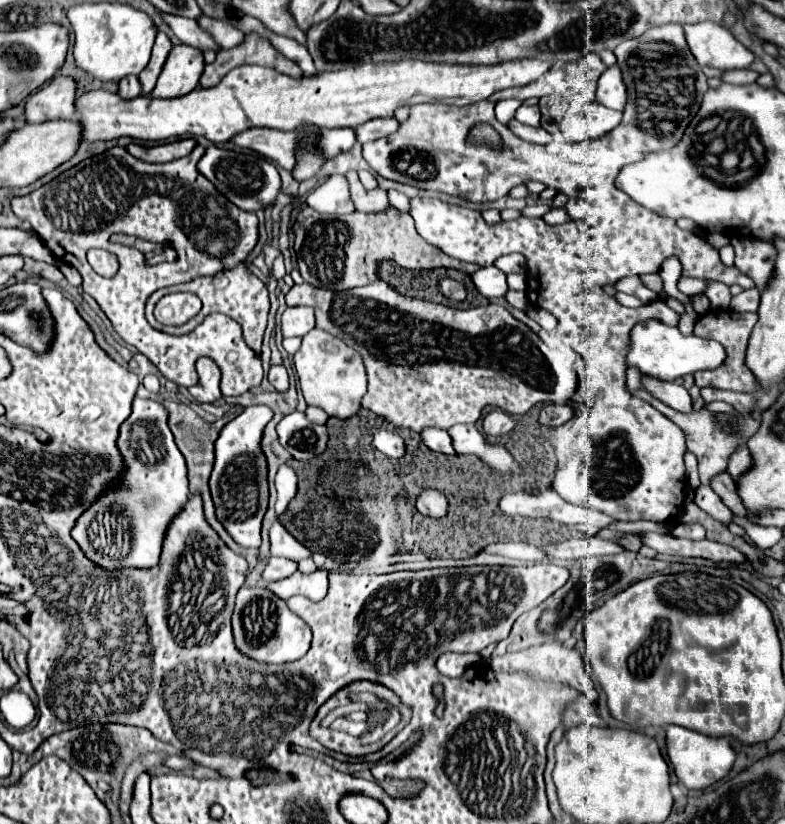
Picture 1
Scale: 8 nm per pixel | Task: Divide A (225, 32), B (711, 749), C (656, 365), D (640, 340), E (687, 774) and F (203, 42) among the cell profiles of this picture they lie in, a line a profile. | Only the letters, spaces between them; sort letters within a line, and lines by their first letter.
A
B E
C D
F

